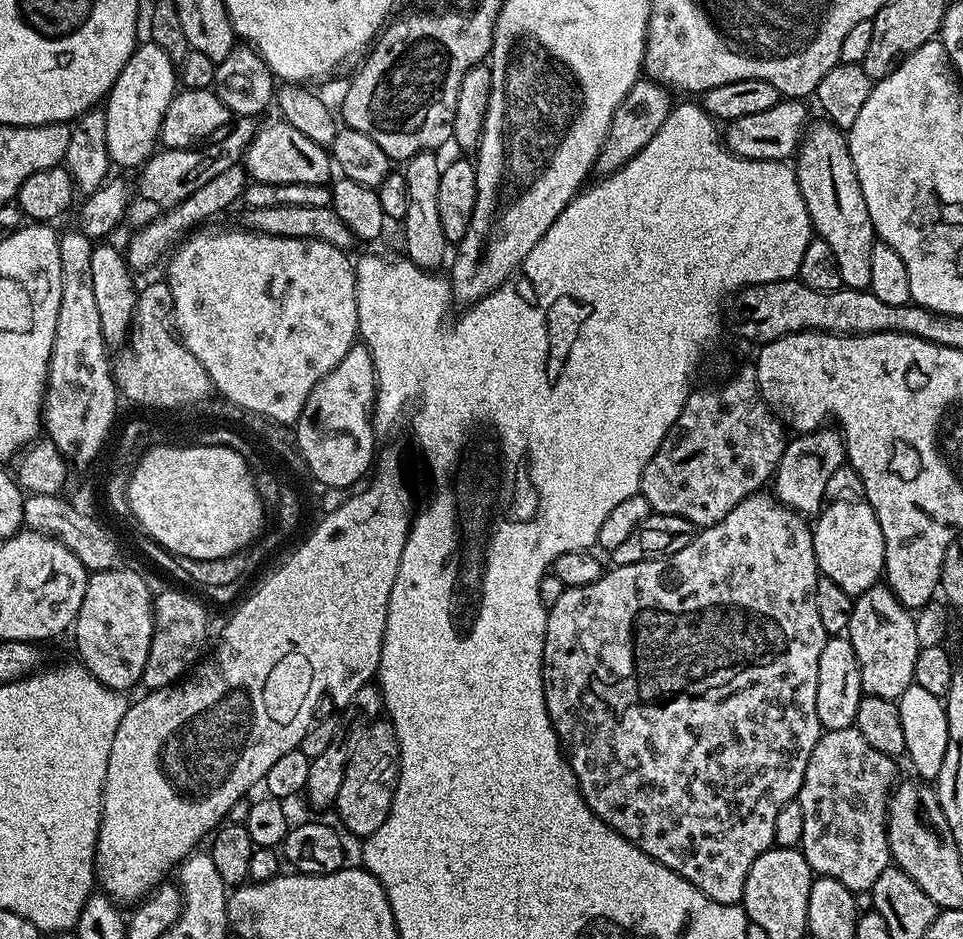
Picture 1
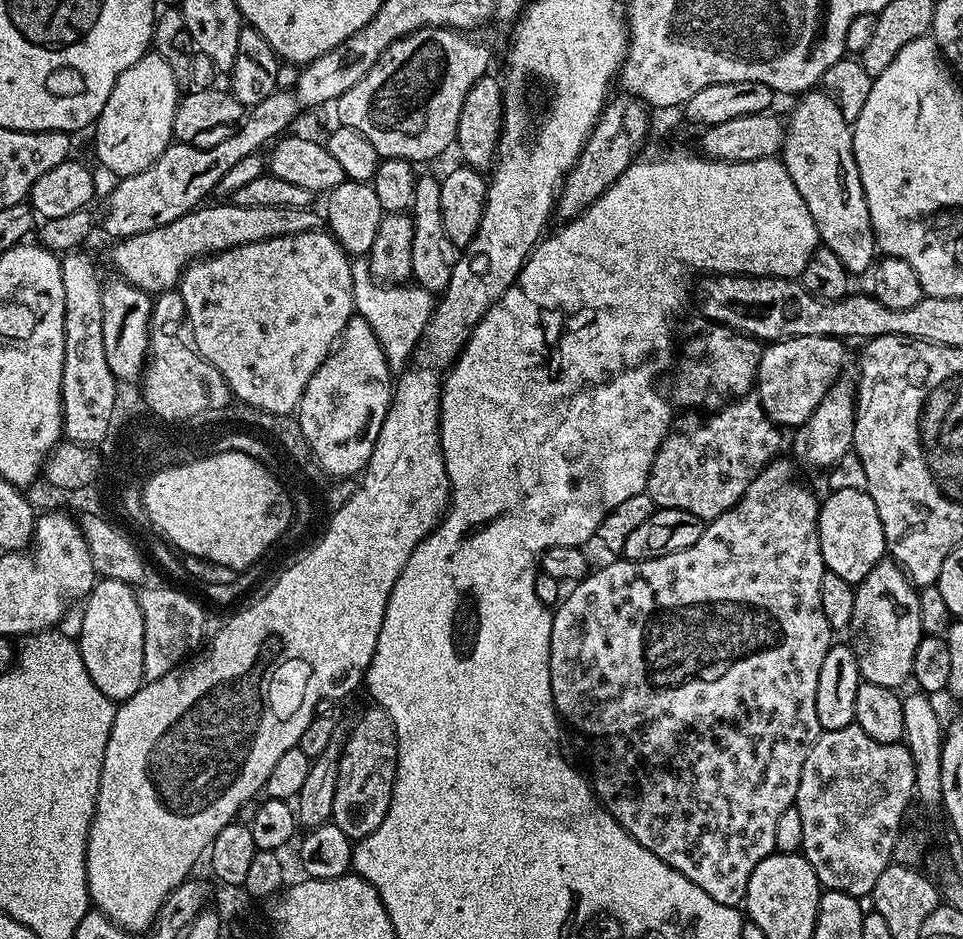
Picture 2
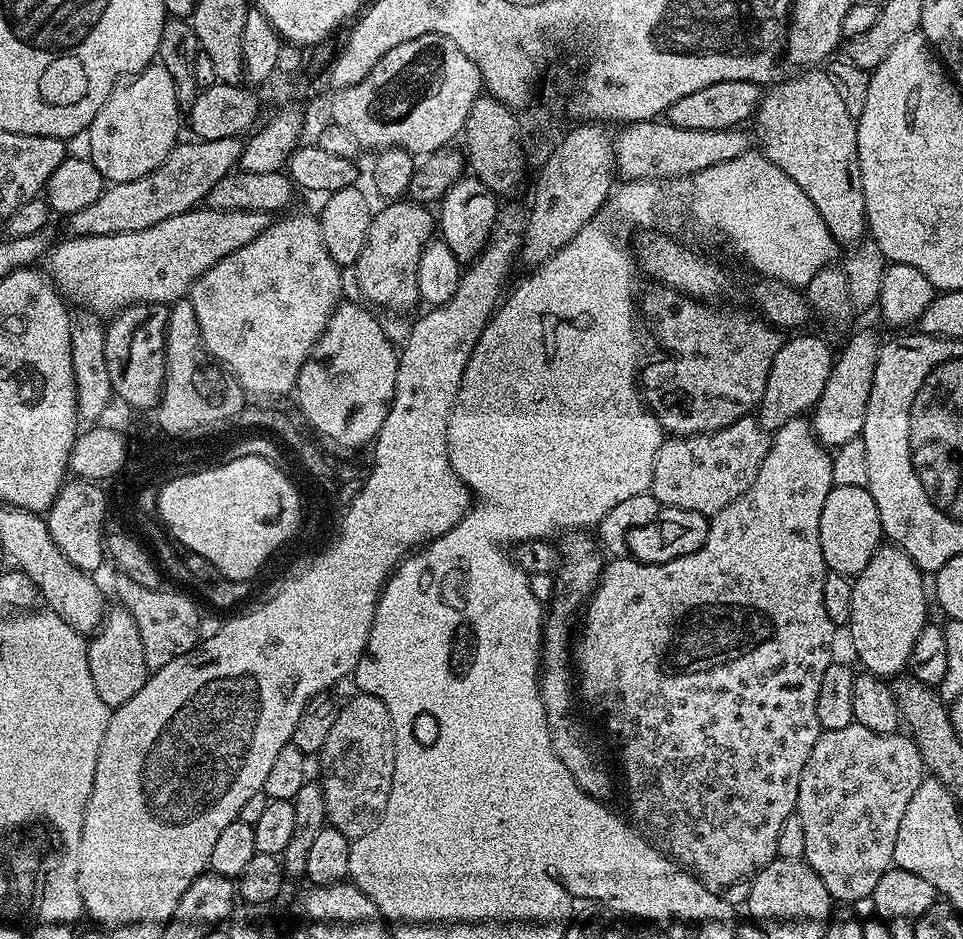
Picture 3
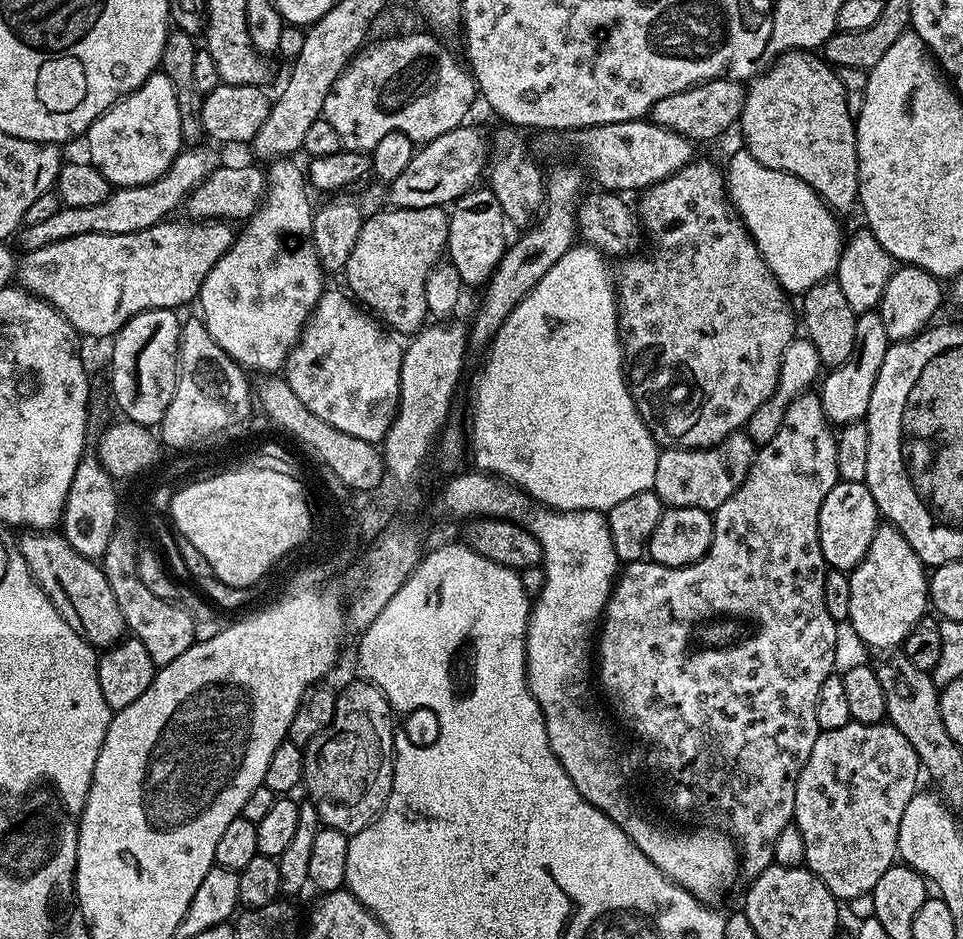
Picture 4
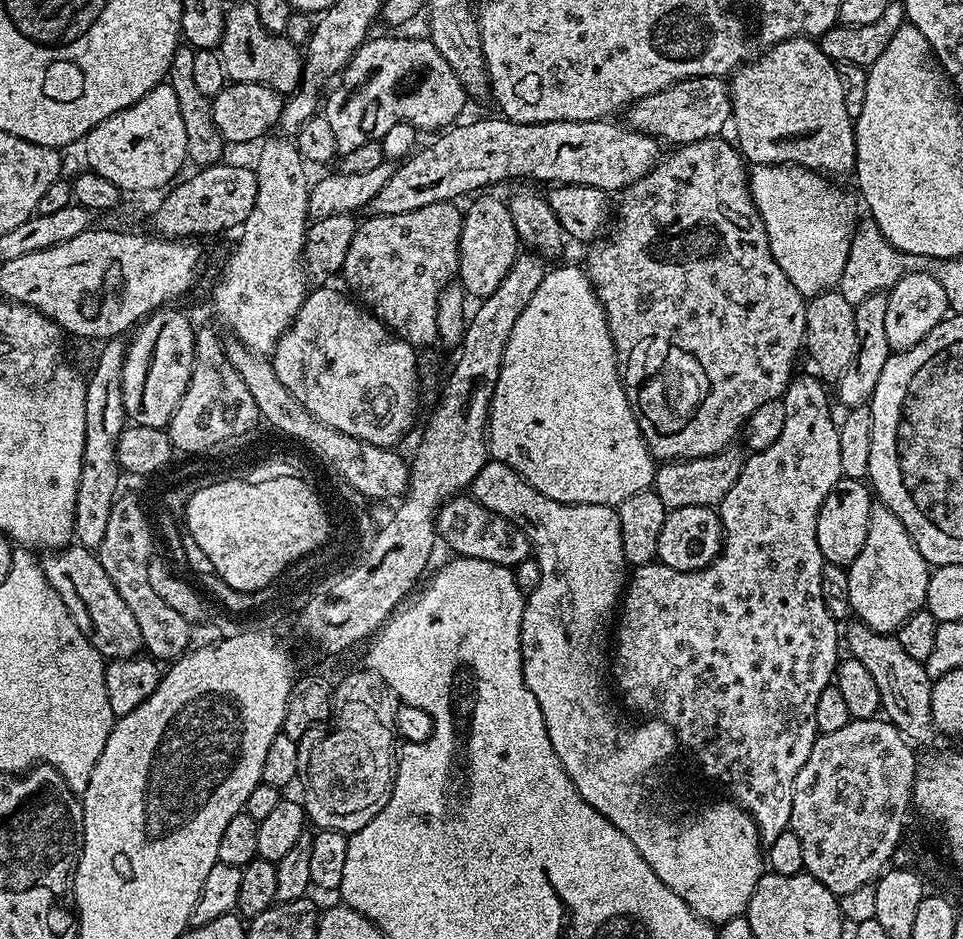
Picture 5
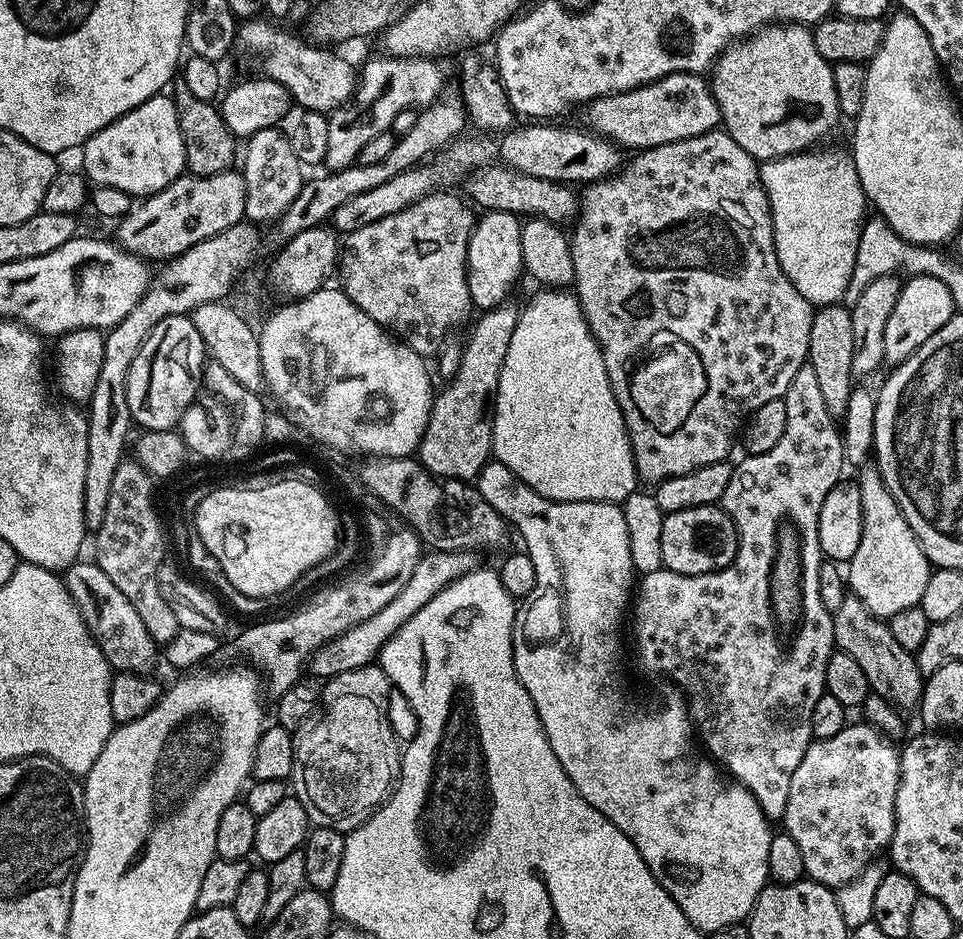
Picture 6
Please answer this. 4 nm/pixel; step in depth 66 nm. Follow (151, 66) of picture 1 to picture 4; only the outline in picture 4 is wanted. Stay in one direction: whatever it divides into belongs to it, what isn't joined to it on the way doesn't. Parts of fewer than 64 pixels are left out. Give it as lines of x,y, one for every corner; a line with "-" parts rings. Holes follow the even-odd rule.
160,70
150,78
146,78
146,82
142,82
142,86
138,86
134,91
109,106
88,127
87,140
87,159
116,188
142,186
162,178
162,174
166,174
166,170
170,170
174,158
181,152
182,145
185,143
184,131
178,114
178,98
174,94
174,86
170,82
170,78

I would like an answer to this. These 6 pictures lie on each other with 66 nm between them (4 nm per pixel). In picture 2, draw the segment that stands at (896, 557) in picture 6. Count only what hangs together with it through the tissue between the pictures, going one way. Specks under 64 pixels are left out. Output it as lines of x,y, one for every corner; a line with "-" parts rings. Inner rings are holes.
891,558
879,560
874,570
870,570
855,589
854,615
848,629
848,640
858,662
861,679
897,689
911,677
914,652
924,635
919,591
904,569

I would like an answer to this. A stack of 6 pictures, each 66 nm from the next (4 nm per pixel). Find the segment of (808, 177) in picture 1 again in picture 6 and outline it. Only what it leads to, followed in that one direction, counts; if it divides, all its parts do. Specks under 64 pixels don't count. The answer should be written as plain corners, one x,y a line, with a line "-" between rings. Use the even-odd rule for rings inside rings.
769,24
767,28
762,28
759,32
754,32
751,36
737,43
729,44
724,49
724,53
716,59
716,63
711,69
710,83
714,98
718,102
723,131
728,132
730,138
734,138
734,142
738,142
738,146
742,146
742,150
746,150
746,154
750,154
758,162
777,160
783,156
792,156
795,152
815,149
819,145
816,143
826,139
835,130
836,123
841,123
842,120
838,106
838,93
834,91
832,65
828,63
826,58
822,58
822,54
818,54
818,46
814,46
812,28
802,24

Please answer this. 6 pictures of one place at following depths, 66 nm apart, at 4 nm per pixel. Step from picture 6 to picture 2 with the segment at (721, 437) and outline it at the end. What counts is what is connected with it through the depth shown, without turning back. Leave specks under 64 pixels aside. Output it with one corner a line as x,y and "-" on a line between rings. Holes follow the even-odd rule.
706,326
693,331
692,336
684,344
684,353
679,353
674,364
676,377
672,380
672,392
670,400
680,410
715,410
725,408
733,400
739,400
753,391
760,365
760,354
762,351
761,341
753,336
743,336
732,328
722,326

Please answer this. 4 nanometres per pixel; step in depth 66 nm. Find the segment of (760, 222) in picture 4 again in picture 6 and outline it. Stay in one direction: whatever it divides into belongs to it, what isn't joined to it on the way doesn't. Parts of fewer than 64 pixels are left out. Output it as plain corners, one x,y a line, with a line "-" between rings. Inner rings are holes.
820,151
795,152
792,156
765,160
760,164
760,181
768,192
772,211
774,250
778,254
778,262
798,294
802,294
802,298
806,298
813,306
843,301
850,286
850,274
854,274
860,228
866,219
866,197
851,155
847,151

